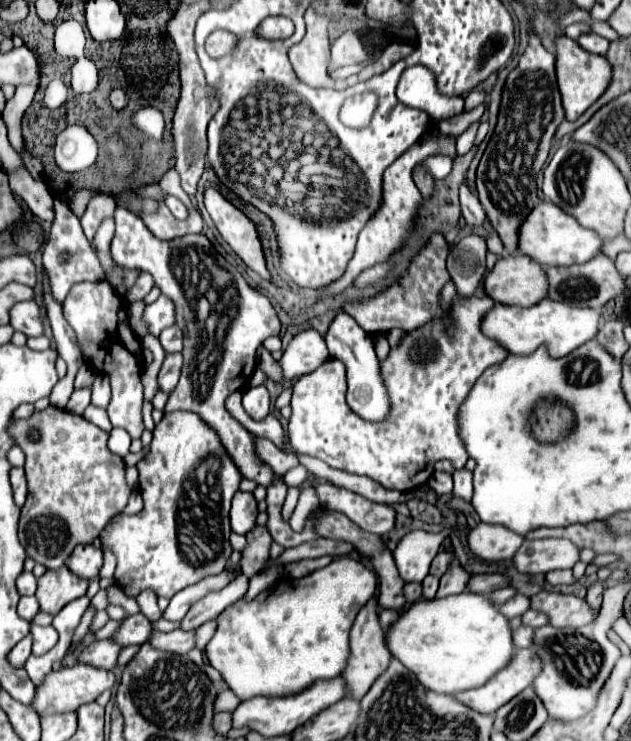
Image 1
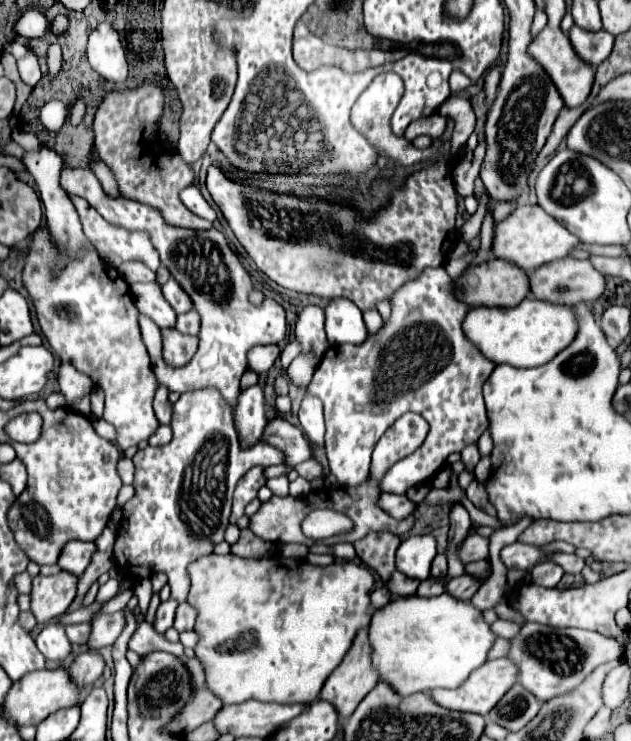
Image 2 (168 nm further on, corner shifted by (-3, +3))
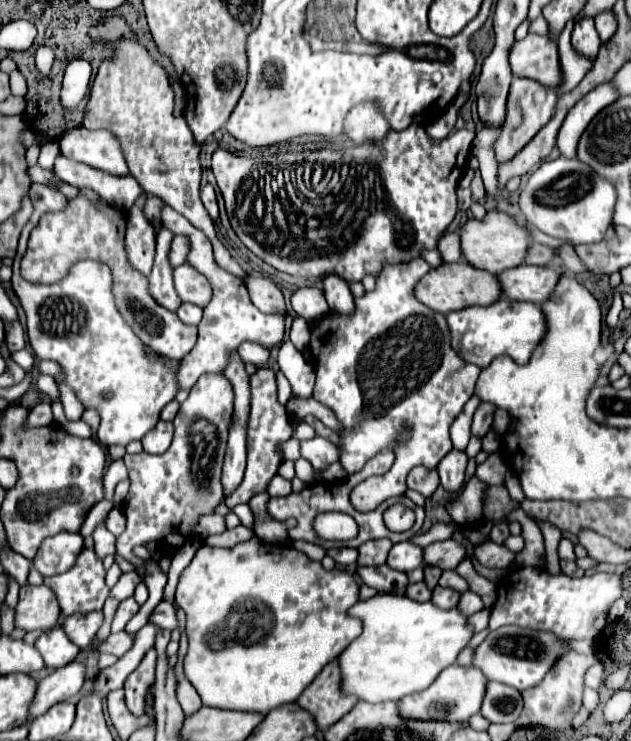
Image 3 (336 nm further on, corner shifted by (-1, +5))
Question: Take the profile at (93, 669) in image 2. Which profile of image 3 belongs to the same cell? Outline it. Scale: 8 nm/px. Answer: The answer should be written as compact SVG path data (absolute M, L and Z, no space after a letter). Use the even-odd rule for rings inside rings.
M78 660L54 670L40 680L36 702L32 702L32 718L44 714L50 706L74 698L86 682L86 666Z

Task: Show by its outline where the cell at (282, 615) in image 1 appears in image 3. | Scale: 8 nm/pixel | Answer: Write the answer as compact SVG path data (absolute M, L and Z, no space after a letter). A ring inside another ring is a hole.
M252 538L252 542L240 542L240 546L234 548L212 548L212 546L200 546L194 554L192 562L184 568L180 574L180 582L176 588L176 604L186 612L186 638L188 638L188 652L184 656L184 674L192 682L192 686L198 690L202 704L224 708L224 710L252 710L260 714L268 714L270 710L296 702L306 686L312 684L312 680L320 674L320 670L332 662L336 656L340 656L342 650L348 648L352 640L356 640L362 634L362 622L358 618L352 618L348 610L360 600L360 584L358 580L348 574L342 568L324 570L320 562L310 560L306 554L288 548L284 544L264 544L258 538Z

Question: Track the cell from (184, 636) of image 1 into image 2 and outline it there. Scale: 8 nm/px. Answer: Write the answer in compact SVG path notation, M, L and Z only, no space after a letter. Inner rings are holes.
M148 622L138 624L134 636L132 636L130 642L128 642L128 648L134 650L138 656L146 656L148 652L154 652L154 650L164 650L164 652L170 652L170 654L182 658L182 644L180 644L180 642L178 642L178 644L168 642L168 640L166 640L164 636L160 636L160 634L152 628L152 624L148 624Z

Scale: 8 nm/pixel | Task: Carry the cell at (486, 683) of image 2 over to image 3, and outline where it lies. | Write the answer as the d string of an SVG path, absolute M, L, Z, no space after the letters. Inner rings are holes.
M458 664L448 666L448 670L444 670L436 678L436 682L432 682L432 686L428 686L422 692L404 696L400 700L400 714L404 714L404 718L438 718L438 720L466 722L470 716L480 712L480 706L486 694L486 684L488 684L488 678L476 666L470 666L470 668L458 666Z

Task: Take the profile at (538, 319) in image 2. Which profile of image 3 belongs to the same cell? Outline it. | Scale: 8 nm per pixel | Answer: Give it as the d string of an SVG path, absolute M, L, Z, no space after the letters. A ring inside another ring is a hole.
M500 298L490 306L470 306L448 312L446 318L452 330L452 346L466 362L472 362L480 368L486 368L498 356L510 356L514 362L526 364L548 332L546 316L538 304L510 298Z

